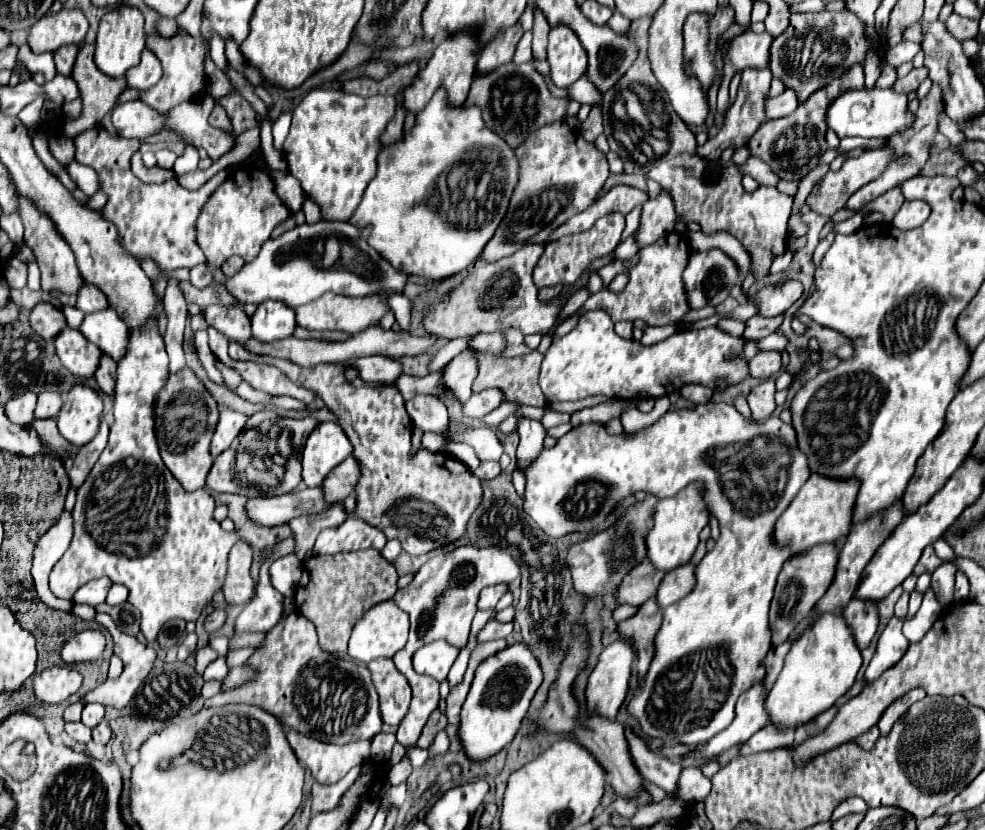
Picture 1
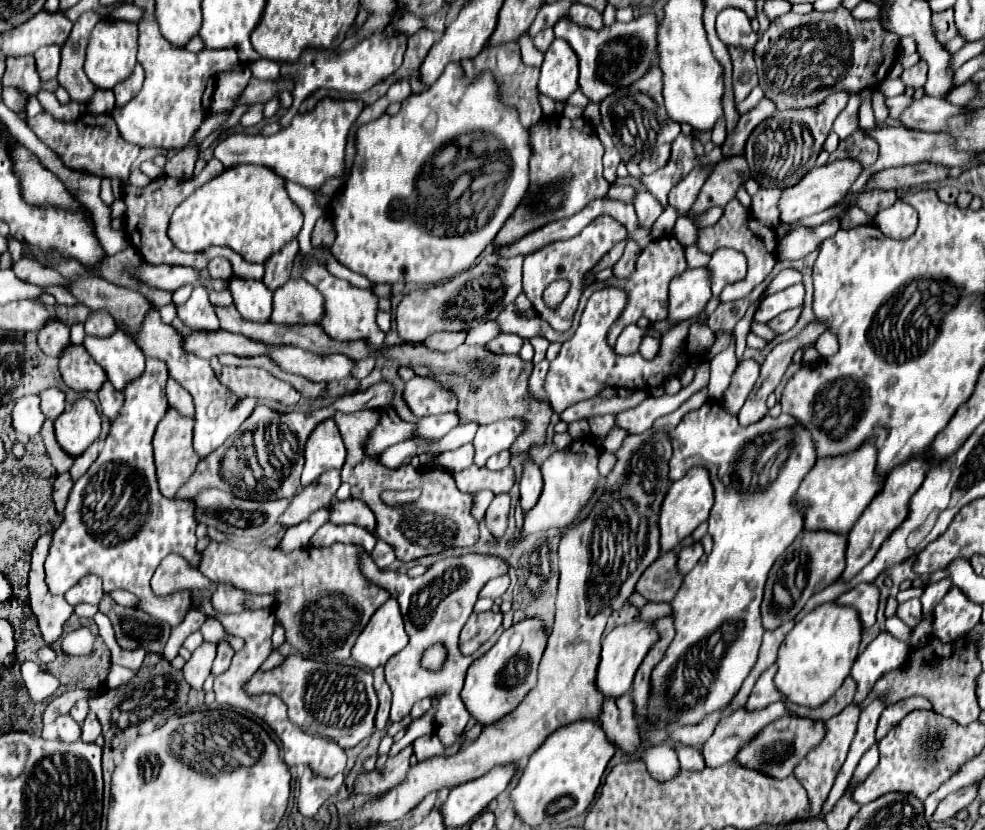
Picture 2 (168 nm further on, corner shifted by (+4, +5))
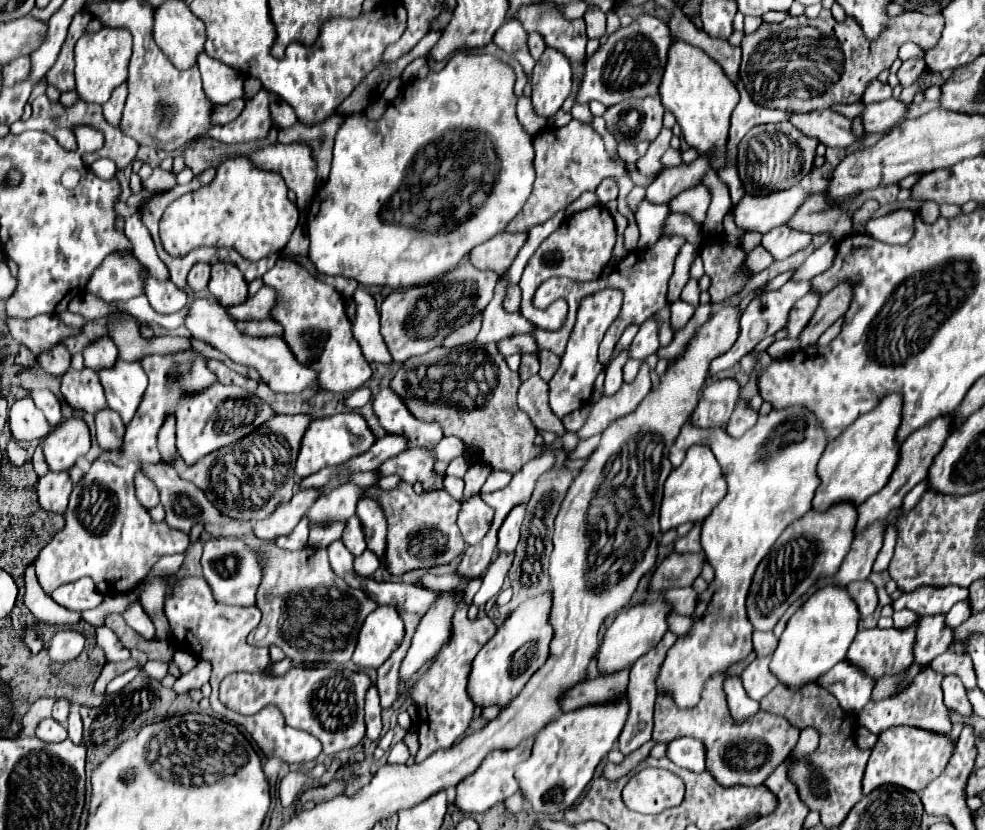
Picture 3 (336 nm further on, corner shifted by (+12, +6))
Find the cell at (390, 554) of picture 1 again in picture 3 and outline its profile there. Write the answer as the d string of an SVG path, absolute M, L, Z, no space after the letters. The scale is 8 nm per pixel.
M366 549L362 555L356 557L354 567L356 567L356 573L358 573L358 575L370 577L370 575L380 567L380 557L378 557L374 551Z

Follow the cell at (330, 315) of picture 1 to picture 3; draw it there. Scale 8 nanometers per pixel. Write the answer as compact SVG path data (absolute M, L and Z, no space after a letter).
M262 287L256 295L248 297L242 305L230 307L228 313L236 321L260 321L260 319L270 319L272 309L278 303L278 293L272 287Z

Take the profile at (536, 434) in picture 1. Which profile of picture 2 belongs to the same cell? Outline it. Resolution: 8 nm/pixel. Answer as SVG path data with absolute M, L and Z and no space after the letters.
M526 458L524 474L520 478L520 508L522 508L522 516L526 516L530 508L534 508L536 500L540 498L540 492L542 492L540 466L534 464L530 458Z

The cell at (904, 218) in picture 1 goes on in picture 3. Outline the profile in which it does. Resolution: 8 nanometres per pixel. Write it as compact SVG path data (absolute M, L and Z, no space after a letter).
M896 209L866 223L868 235L888 245L904 245L914 235L914 213L910 209Z

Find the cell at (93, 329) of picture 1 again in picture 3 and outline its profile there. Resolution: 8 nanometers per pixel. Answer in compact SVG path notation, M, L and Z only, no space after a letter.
M116 359L112 367L104 367L96 371L100 383L106 391L108 405L120 413L124 423L128 423L142 399L142 393L148 385L148 377L138 361L128 363Z

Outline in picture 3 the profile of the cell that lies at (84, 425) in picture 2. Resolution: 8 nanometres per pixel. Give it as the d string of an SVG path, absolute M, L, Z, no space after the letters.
M78 417L66 419L54 427L42 441L44 455L52 471L68 471L80 455L90 449L90 429L86 421Z

